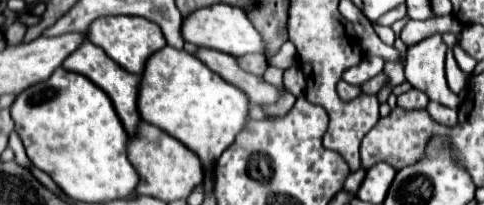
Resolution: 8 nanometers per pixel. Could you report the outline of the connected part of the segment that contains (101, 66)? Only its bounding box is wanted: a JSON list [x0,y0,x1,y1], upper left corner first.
[63,40,139,134]

